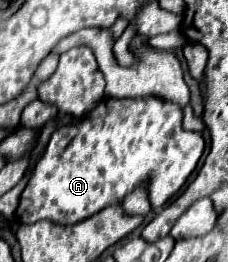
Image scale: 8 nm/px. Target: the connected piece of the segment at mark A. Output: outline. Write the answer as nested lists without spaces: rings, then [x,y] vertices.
[[[105,97],[73,125],[59,127],[47,145],[47,151],[37,161],[27,187],[21,193],[17,207],[19,223],[35,223],[41,219],[53,221],[57,225],[75,225],[109,205],[121,203],[133,189],[145,185],[149,203],[153,209],[163,207],[179,189],[185,185],[187,177],[197,167],[203,155],[205,141],[201,133],[187,131],[181,125],[181,107],[163,97],[135,97],[135,99],[113,99]]]

